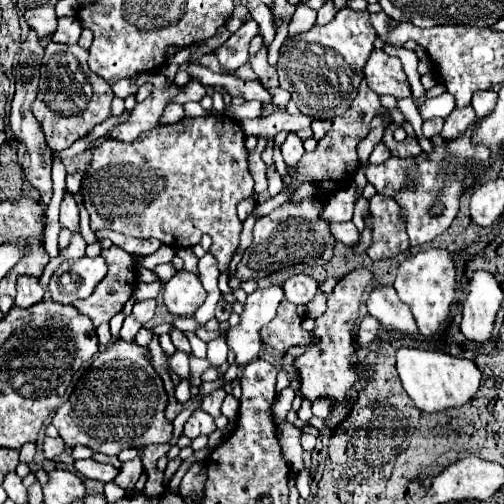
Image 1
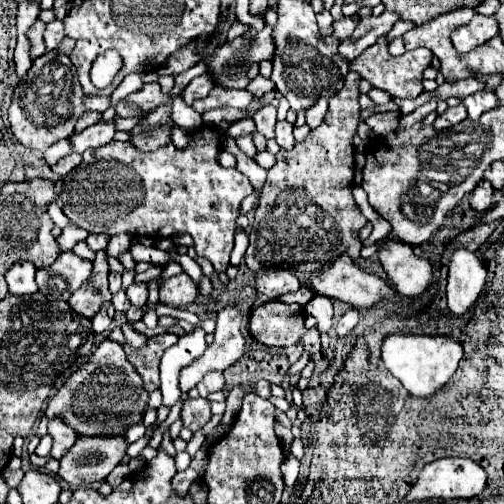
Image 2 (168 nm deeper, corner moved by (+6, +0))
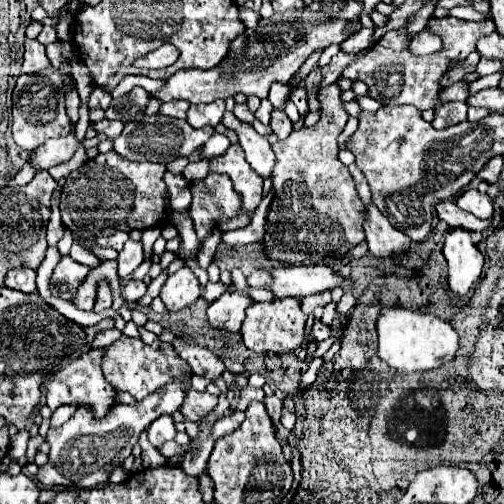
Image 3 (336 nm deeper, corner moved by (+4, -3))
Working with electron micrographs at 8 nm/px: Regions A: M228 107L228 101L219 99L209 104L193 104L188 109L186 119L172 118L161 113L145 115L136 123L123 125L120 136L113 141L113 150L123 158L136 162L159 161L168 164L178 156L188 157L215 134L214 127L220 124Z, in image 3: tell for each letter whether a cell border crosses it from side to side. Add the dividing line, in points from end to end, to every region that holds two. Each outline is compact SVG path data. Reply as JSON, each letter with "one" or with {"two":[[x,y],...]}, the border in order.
{"A":{"two":[[185,121],[194,127],[202,127],[207,124],[213,127]]}}

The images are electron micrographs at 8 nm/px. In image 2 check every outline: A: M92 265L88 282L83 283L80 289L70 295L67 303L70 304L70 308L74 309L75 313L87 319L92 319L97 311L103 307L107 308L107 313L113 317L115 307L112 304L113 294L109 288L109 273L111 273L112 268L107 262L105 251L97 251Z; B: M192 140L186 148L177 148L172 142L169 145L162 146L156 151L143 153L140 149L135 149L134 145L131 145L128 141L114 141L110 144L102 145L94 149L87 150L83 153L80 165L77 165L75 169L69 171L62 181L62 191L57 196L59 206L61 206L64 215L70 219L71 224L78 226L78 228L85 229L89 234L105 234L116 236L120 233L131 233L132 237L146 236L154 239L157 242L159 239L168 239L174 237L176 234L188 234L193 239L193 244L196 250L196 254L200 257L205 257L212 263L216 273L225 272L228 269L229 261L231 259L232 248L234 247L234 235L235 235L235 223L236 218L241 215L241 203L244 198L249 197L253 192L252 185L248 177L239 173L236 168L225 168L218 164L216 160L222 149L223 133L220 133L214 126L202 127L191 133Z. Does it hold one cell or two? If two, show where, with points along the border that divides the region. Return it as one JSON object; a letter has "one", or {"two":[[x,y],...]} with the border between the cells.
{"A":"one","B":"one"}

